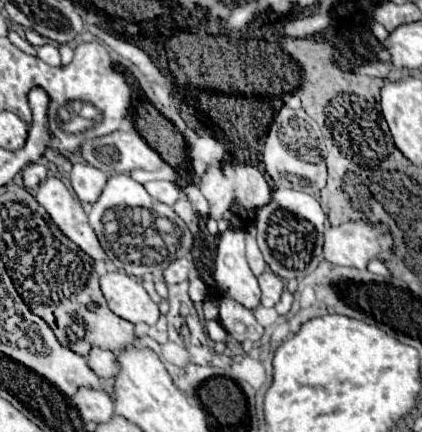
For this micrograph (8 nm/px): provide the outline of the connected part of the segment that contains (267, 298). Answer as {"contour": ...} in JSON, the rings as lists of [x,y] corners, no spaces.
{"contour":[[[266,269],[260,277],[258,277],[260,289],[262,289],[262,297],[260,297],[260,305],[262,307],[274,307],[280,301],[280,295],[284,291],[284,281],[274,275],[270,269]]]}

